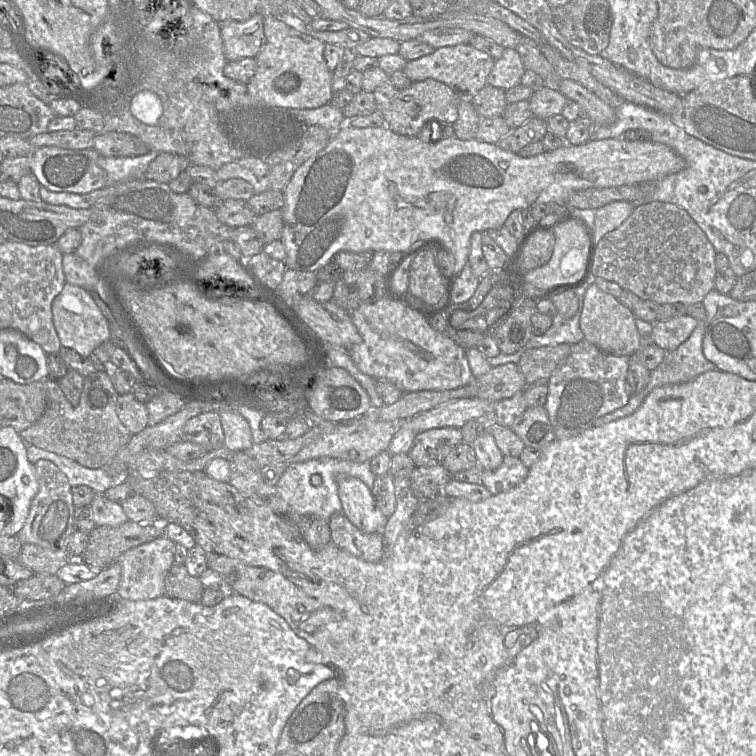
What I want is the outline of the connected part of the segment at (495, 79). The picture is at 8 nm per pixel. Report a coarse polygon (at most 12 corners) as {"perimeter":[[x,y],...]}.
{"perimeter":[[504,48],[487,84],[508,90],[525,68],[516,49]]}

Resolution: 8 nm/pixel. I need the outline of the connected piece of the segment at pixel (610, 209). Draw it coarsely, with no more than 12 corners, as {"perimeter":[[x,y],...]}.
{"perimeter":[[615,201],[595,210],[594,251],[634,212]]}

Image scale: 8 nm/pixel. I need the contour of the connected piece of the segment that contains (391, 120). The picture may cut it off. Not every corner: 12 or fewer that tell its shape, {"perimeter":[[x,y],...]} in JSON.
{"perimeter":[[428,78],[398,90],[385,125],[416,136],[431,120],[458,118],[461,96]]}

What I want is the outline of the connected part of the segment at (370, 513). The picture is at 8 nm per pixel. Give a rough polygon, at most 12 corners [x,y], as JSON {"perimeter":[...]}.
{"perimeter":[[336,476],[343,514],[365,533],[383,534],[384,516],[360,479]]}

